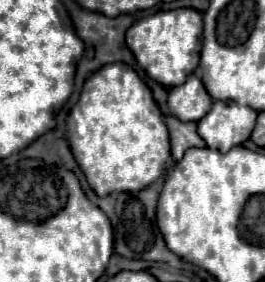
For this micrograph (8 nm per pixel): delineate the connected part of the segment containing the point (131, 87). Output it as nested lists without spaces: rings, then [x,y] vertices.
[[[111,63],[93,73],[79,95],[77,105],[67,117],[67,137],[75,161],[87,177],[87,183],[99,197],[109,193],[137,193],[149,187],[155,179],[161,177],[165,161],[169,157],[169,133],[163,121],[163,115],[149,91],[149,87],[139,79],[139,75],[125,63]]]

